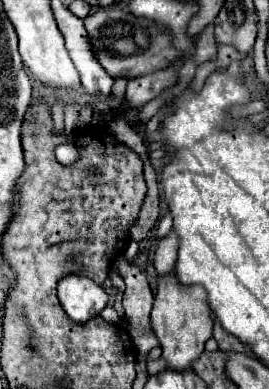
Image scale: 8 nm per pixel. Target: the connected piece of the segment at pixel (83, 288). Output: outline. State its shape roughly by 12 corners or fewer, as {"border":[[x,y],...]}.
{"border":[[69,274],[57,290],[75,322],[97,316],[109,300],[103,286]]}

